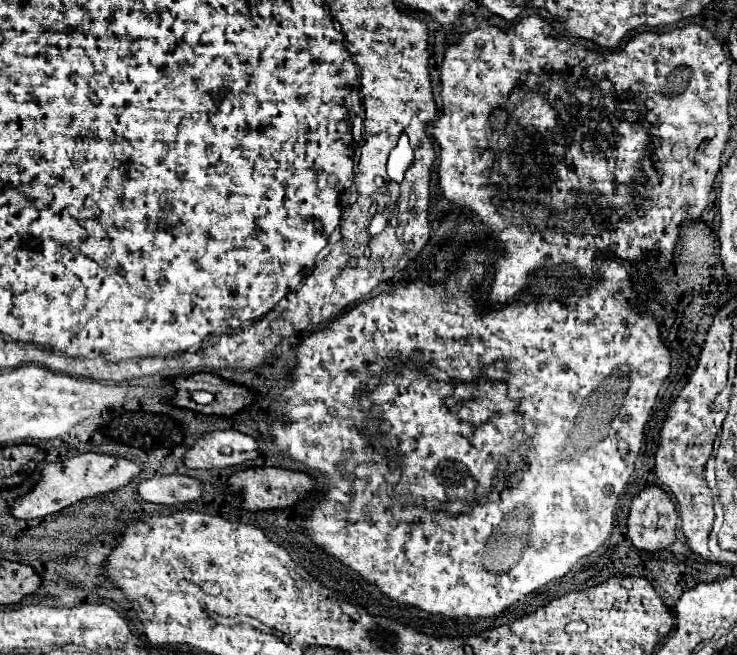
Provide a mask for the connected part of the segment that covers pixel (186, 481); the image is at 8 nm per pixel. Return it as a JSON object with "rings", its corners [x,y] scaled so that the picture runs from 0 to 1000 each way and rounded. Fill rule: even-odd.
{"rings":[[[218,725],[197,731],[186,753],[205,768],[218,771],[240,771],[240,768],[262,768],[275,756],[275,737],[265,728],[254,725]]]}

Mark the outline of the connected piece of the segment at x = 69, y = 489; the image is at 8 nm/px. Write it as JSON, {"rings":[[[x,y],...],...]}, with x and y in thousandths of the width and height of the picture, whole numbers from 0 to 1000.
{"rings":[[[113,692],[96,701],[88,701],[83,707],[66,707],[56,719],[58,728],[47,740],[42,753],[34,759],[26,759],[18,768],[18,786],[23,792],[42,792],[42,789],[61,789],[66,783],[77,783],[110,762],[129,759],[137,753],[159,750],[178,737],[186,725],[191,725],[197,716],[194,710],[167,701],[167,698],[153,698],[153,695],[140,695],[140,692]]]}

